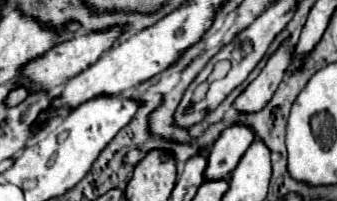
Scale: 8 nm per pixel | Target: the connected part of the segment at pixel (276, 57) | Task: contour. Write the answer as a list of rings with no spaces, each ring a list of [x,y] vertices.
[[[289,39],[283,41],[283,45],[279,45],[279,49],[269,57],[267,65],[261,69],[257,79],[251,81],[249,87],[237,97],[235,107],[245,113],[263,109],[265,103],[273,97],[275,89],[279,87],[285,71],[289,69],[293,61],[293,53],[295,53],[295,45],[289,45]]]

